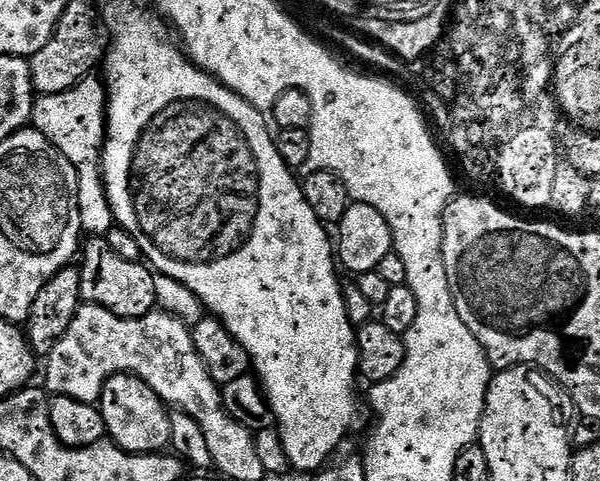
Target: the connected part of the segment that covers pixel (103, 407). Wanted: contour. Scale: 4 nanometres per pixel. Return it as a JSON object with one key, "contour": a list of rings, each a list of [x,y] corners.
{"contour":[[[124,372],[115,374],[105,381],[99,407],[103,414],[105,431],[112,443],[118,444],[124,452],[135,454],[151,454],[152,452],[164,453],[169,448],[171,438],[171,422],[169,421],[170,409],[165,401],[147,386],[138,376]]]}

